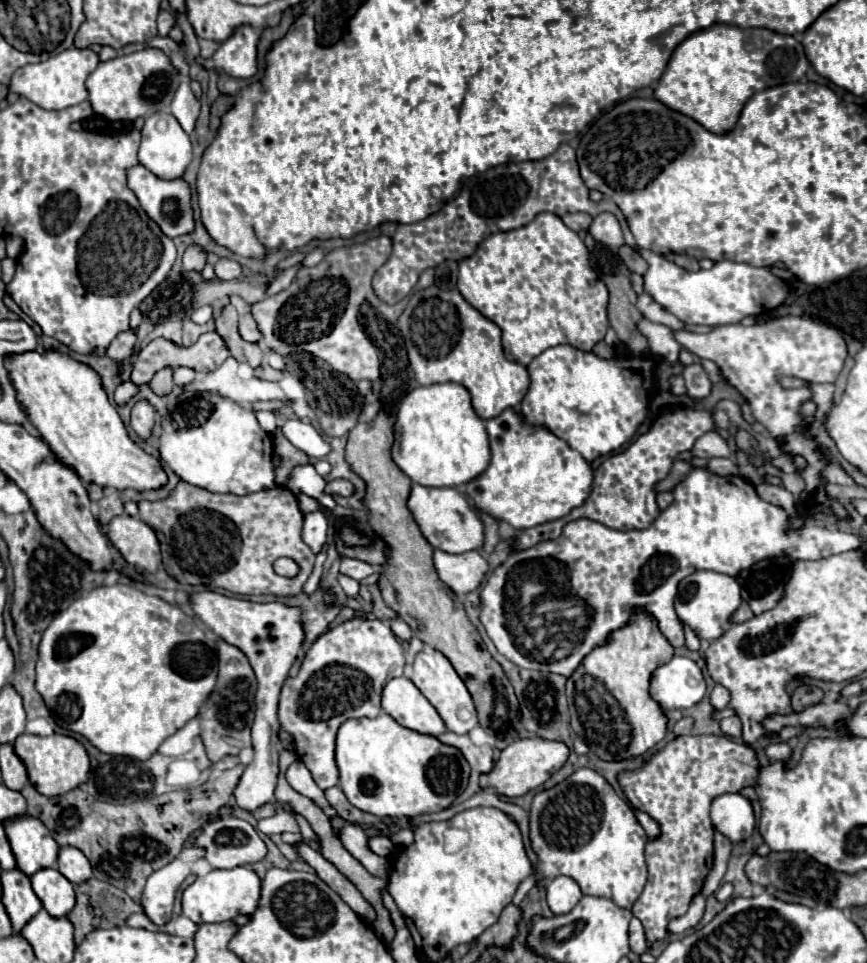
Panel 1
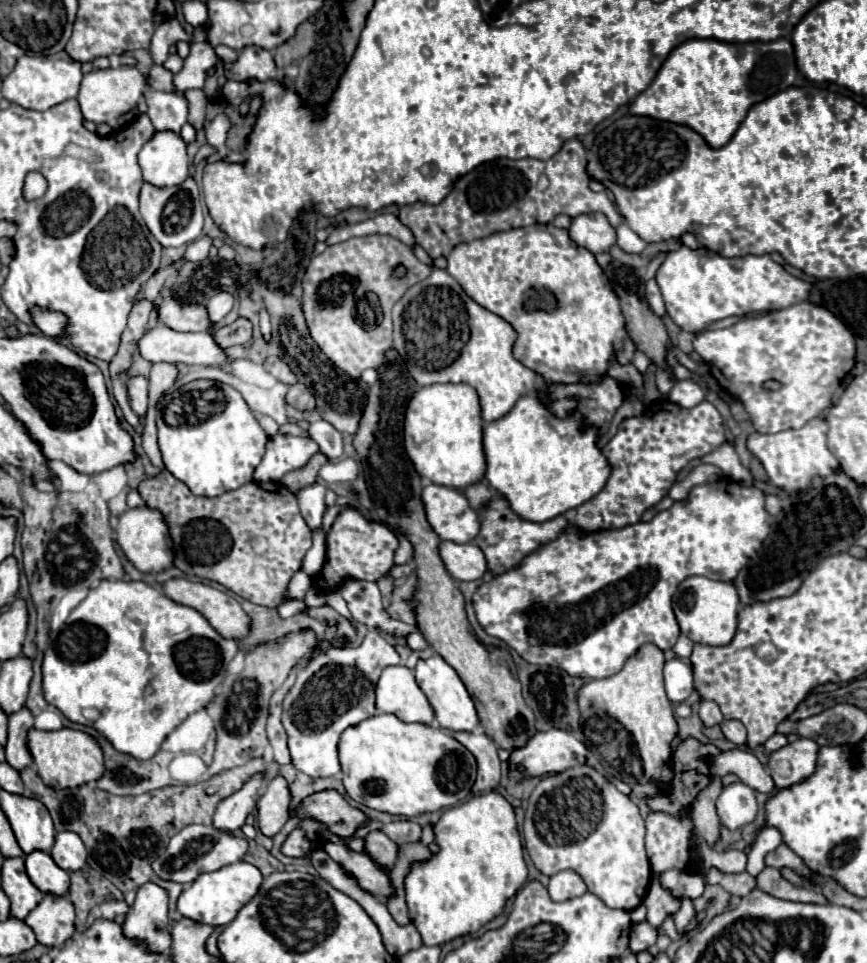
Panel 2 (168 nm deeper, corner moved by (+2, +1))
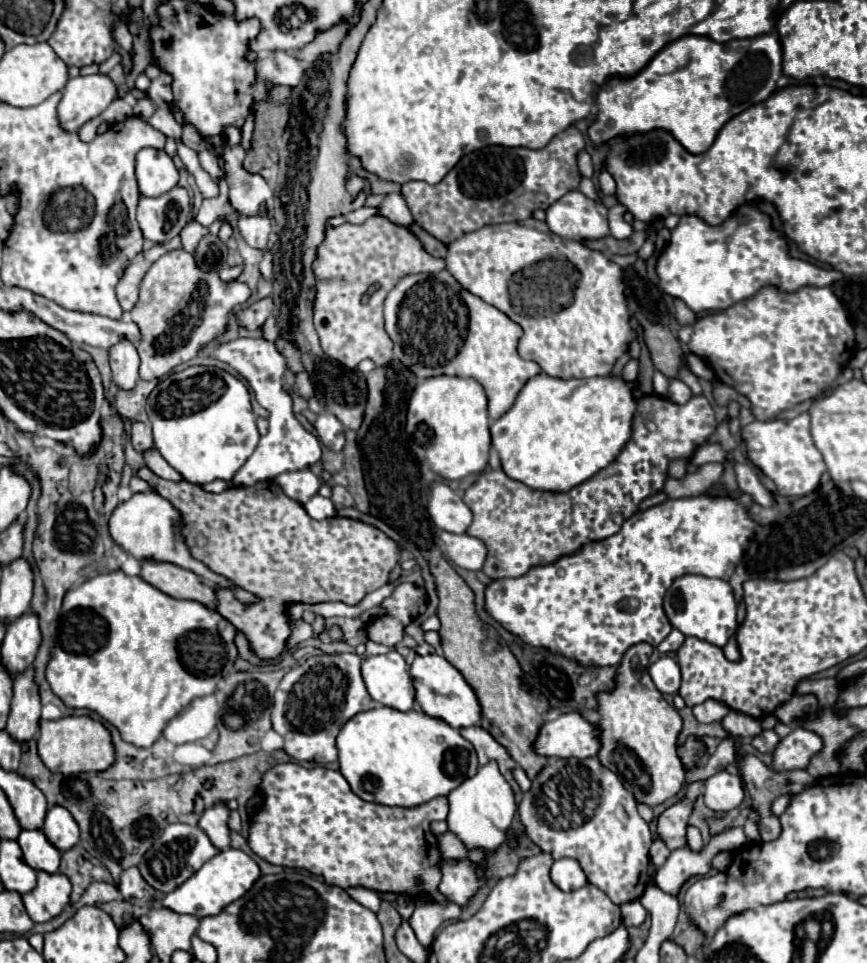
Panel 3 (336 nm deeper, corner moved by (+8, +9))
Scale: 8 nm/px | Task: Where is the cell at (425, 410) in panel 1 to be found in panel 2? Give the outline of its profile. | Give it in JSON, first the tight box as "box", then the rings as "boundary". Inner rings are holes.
{"box":[403,384,485,488],"boundary":[[[431,384],[417,390],[405,412],[403,438],[417,472],[435,484],[467,488],[485,476],[481,406],[469,384]]]}

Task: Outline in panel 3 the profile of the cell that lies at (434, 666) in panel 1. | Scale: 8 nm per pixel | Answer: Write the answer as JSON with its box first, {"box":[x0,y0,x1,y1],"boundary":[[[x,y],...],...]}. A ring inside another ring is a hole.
{"box":[411,654,481,728],"boundary":[[[439,654],[415,656],[411,664],[411,678],[415,686],[415,700],[425,714],[443,720],[453,728],[467,728],[479,724],[481,708],[473,688],[465,682],[461,672],[455,666],[451,666],[443,656]]]}

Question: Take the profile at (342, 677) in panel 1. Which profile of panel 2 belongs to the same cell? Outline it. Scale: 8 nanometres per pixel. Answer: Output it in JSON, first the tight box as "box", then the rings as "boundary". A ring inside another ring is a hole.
{"box":[283,630,399,776],"boundary":[[[369,630],[357,648],[331,648],[317,656],[307,668],[301,668],[297,680],[283,700],[283,728],[287,732],[287,746],[291,764],[313,776],[339,776],[341,766],[337,758],[337,742],[345,728],[359,724],[377,714],[373,688],[381,670],[389,664],[399,664],[397,650],[377,630]]]}

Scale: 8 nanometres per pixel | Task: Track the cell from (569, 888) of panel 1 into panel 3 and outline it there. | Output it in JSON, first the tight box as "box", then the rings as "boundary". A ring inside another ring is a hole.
{"box":[551,858,587,892],"boundary":[[[573,858],[555,860],[553,866],[551,866],[551,880],[563,892],[577,890],[577,888],[581,888],[581,886],[587,884],[587,878],[585,878],[579,862],[573,860]]]}

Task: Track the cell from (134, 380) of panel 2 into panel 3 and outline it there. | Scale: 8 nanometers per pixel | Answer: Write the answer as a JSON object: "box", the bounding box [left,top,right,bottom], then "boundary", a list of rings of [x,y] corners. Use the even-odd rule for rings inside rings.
{"box":[109,340,139,390],"boundary":[[[121,340],[109,352],[113,380],[121,390],[133,390],[139,380],[139,354],[129,340]]]}

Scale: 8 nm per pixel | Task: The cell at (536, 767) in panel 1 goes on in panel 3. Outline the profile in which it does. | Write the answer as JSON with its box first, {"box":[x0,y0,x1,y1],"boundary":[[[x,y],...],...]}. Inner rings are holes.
{"box":[533,712,599,758],"boundary":[[[567,712],[541,726],[533,750],[545,758],[589,758],[599,752],[597,734],[599,730],[577,712]]]}

